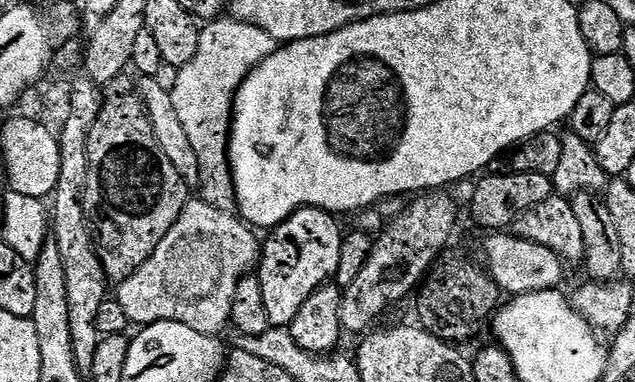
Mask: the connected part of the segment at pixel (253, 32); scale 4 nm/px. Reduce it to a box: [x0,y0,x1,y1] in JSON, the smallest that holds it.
[171,19,278,213]

